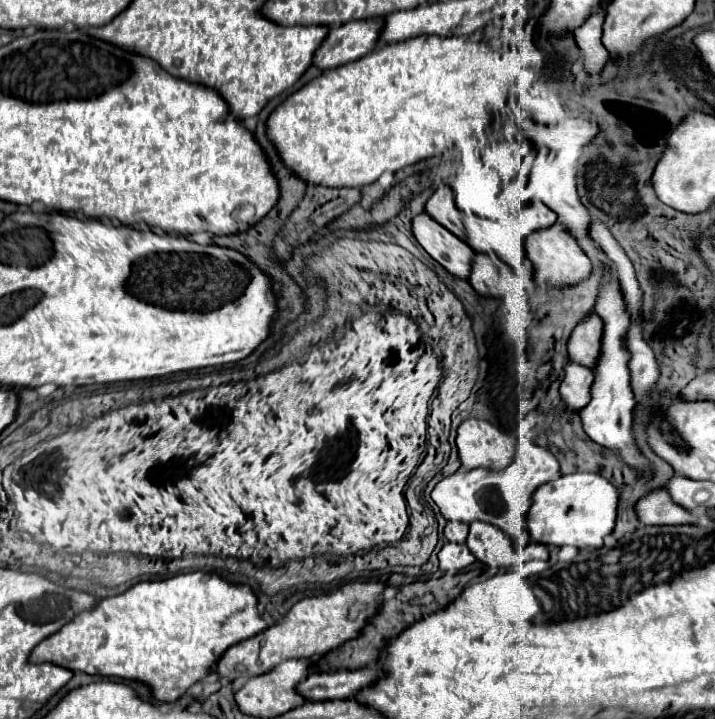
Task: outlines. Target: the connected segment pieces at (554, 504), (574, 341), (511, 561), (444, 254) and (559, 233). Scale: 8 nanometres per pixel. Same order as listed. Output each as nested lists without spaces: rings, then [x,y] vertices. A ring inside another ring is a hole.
[[[571,473],[561,475],[557,481],[545,483],[535,489],[531,497],[531,509],[527,515],[529,533],[543,545],[573,545],[573,547],[601,547],[603,537],[611,533],[615,525],[619,493],[615,487],[595,473]]]
[[[591,311],[587,313],[571,331],[567,339],[567,351],[569,357],[575,359],[575,363],[583,363],[593,369],[597,353],[599,353],[599,343],[601,343],[601,333],[603,333],[603,319]]]
[[[483,521],[471,523],[467,547],[479,561],[487,565],[513,567],[519,561],[513,539],[491,523],[483,523]]]
[[[421,213],[413,219],[413,235],[417,243],[453,277],[469,279],[473,249],[463,241],[455,239],[445,227],[435,223],[427,213]]]
[[[557,223],[549,229],[535,231],[527,237],[525,249],[529,251],[529,261],[533,265],[533,279],[543,287],[575,287],[591,277],[591,261],[579,247],[575,247],[575,239],[563,231]]]

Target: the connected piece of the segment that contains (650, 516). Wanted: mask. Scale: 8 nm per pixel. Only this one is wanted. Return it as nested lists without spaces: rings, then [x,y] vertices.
[[[653,489],[635,503],[635,513],[645,525],[679,525],[697,523],[687,509],[675,505],[665,489]]]

